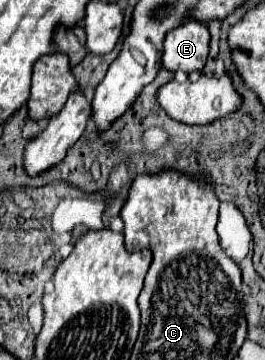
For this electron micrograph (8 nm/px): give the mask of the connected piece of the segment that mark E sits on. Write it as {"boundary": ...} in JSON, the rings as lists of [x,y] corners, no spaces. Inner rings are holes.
{"boundary":[[[189,19],[169,31],[163,43],[163,67],[171,71],[201,71],[209,55],[209,29],[205,23]]]}

